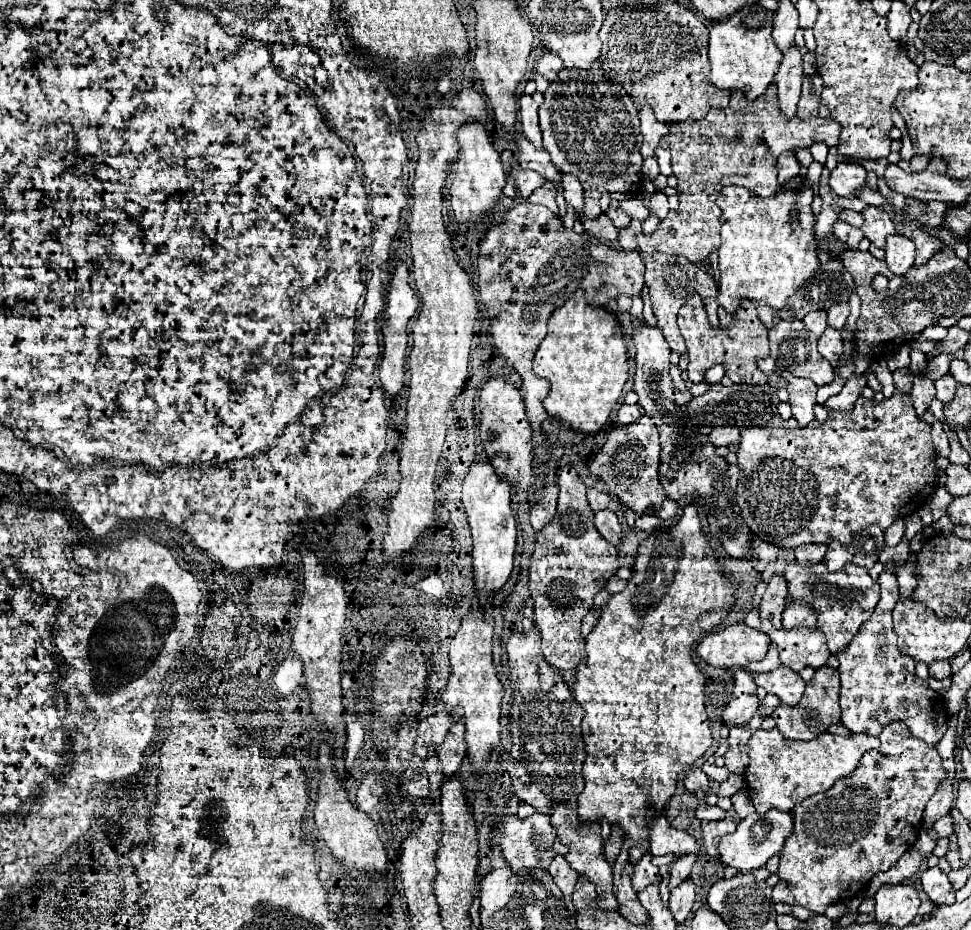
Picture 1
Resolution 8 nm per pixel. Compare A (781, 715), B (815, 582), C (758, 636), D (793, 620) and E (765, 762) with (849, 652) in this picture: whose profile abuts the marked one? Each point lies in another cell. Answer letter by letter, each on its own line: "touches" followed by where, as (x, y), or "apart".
A: touches (839, 695)
B: touches (865, 620)
C: apart
D: apart
E: touches (866, 734)

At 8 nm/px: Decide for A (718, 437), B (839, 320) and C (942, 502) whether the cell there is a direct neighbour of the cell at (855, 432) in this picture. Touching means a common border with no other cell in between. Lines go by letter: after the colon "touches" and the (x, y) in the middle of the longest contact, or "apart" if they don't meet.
A: touches (739, 436)
B: apart
C: touches (931, 495)

